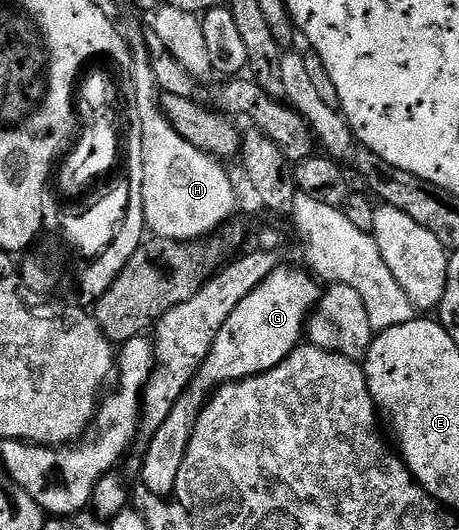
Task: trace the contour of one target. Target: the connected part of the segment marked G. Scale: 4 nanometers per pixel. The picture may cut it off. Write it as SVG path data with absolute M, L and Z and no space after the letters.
M275 268L259 286L246 294L246 298L242 298L242 302L238 302L238 306L234 306L234 314L230 314L222 330L218 330L218 338L214 338L214 346L210 346L206 362L202 362L182 398L174 402L174 410L170 410L166 422L158 426L158 434L146 441L145 448L148 449L140 464L139 481L144 488L159 496L171 497L176 490L178 470L182 470L194 426L208 403L208 397L223 384L274 370L301 343L308 317L322 295L321 285L314 279L313 273L301 268Z

